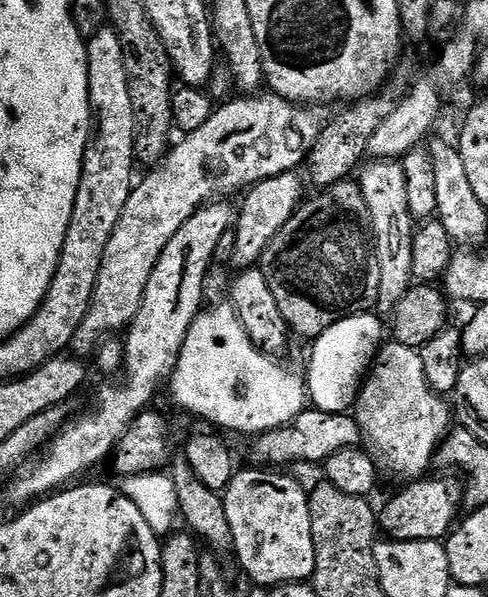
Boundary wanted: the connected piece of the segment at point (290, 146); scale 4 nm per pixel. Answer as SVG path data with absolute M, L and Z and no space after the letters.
M251 93L251 94L248 94L246 97L239 97L243 99L235 99L232 101L232 103L225 104L224 107L216 106L214 110L212 110L212 113L210 117L208 118L208 120L205 121L205 123L202 125L201 128L197 129L196 132L189 132L187 134L184 134L182 138L179 139L181 140L180 143L177 144L178 142L176 142L174 146L172 146L170 150L168 150L167 154L164 155L163 158L159 160L158 164L155 166L152 166L150 170L148 170L151 172L149 172L148 175L145 176L144 179L140 181L140 183L138 180L138 182L136 182L134 186L132 186L131 196L129 197L129 201L125 201L125 209L123 210L123 212L121 213L121 217L117 221L117 229L113 229L113 237L109 237L109 245L105 245L105 257L101 257L101 269L97 273L97 285L95 286L95 292L93 293L93 297L91 298L91 304L89 305L89 309L85 313L85 321L81 321L81 325L77 329L77 333L75 334L75 336L73 337L73 341L71 342L71 347L73 348L74 354L76 356L79 356L79 357L90 356L92 352L94 352L95 348L98 347L99 344L102 343L104 339L114 336L116 333L122 332L124 329L131 326L131 322L133 322L133 320L135 320L135 318L137 317L137 309L141 309L141 297L145 297L145 285L149 285L149 277L153 273L153 269L157 265L157 261L161 257L161 253L165 249L165 245L169 245L169 241L173 237L173 233L177 233L177 229L181 229L181 225L185 225L185 221L189 221L189 217L193 217L193 213L195 211L199 210L199 208L204 206L204 204L206 204L208 201L214 200L216 198L215 191L219 191L222 189L222 187L227 187L231 183L231 187L233 190L235 191L240 190L239 192L242 192L244 189L250 189L254 187L255 184L259 182L263 182L267 178L277 177L279 174L285 174L286 171L294 171L304 166L307 156L310 155L311 150L313 149L313 145L317 141L317 137L319 136L319 130L323 128L324 120L322 118L319 119L318 113L315 112L318 110L308 109L306 106L300 105L298 103L291 103L288 101L288 99L282 99L280 95L276 95L274 93L266 93L267 95L263 95L263 94L264 93Z

